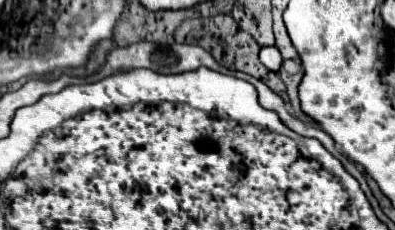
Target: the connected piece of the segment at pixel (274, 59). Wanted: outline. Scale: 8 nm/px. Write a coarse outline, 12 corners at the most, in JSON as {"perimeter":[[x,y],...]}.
{"perimeter":[[276,46],[260,48],[260,62],[278,70],[282,64],[280,50]]}

